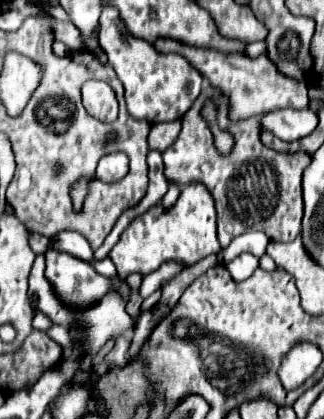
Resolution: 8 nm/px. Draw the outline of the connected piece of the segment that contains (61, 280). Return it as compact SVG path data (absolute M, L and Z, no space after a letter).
M50 248L46 252L46 276L48 276L48 282L52 284L52 288L56 288L56 296L60 296L60 300L64 300L64 304L68 304L68 308L92 308L92 304L96 304L96 300L102 300L110 292L118 292L124 298L124 302L130 300L130 286L126 280L100 276L92 268L92 264L88 264L80 258L74 258L70 254L56 252L54 248Z

